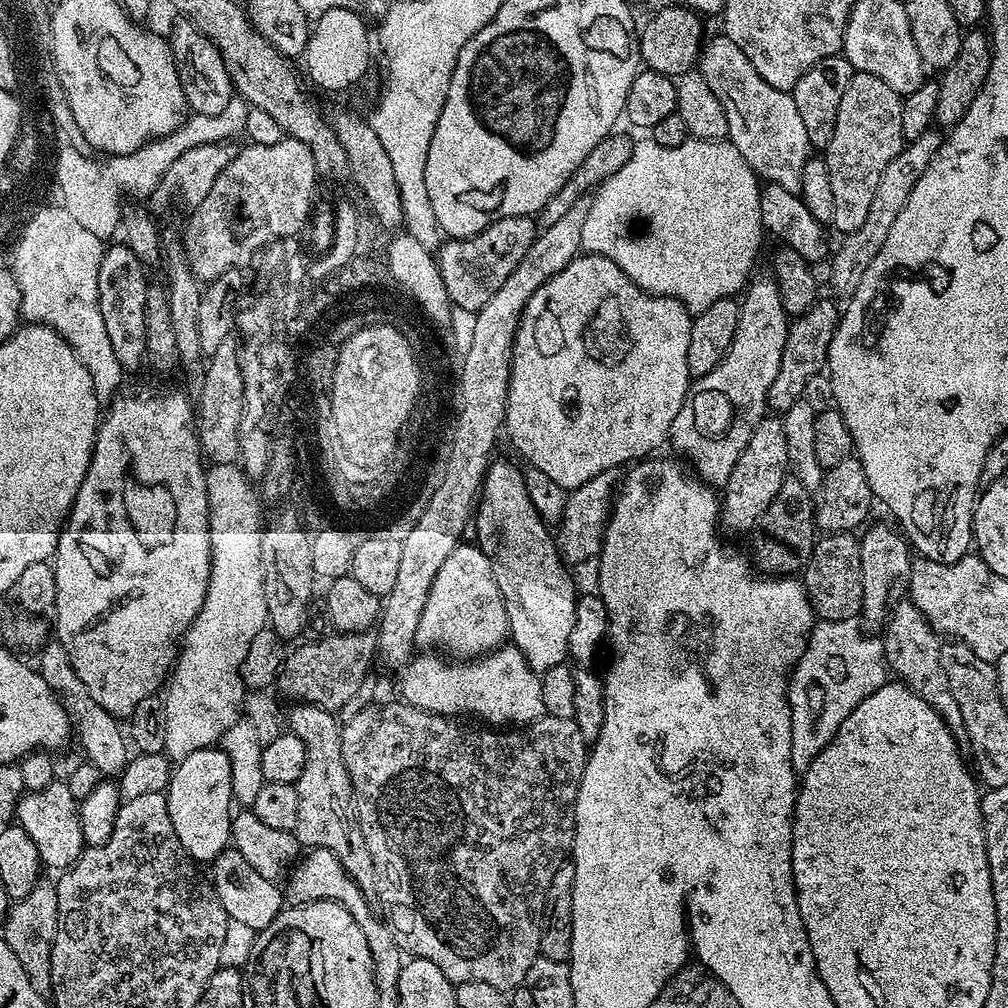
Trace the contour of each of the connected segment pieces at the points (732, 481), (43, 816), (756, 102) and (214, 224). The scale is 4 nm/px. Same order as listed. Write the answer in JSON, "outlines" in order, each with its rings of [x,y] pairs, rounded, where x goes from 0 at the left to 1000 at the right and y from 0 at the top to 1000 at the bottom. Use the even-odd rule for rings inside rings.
{"outlines":[[[[759,415],[752,419],[748,431],[744,431],[744,438],[740,438],[740,446],[736,446],[724,474],[717,481],[714,520],[726,528],[745,529],[753,520],[760,502],[768,498],[768,490],[772,490],[776,478],[784,470],[778,418],[774,415],[766,416],[770,417]]],[[[64,776],[52,777],[37,786],[25,785],[16,801],[14,813],[22,823],[26,823],[26,827],[30,827],[34,839],[38,839],[40,855],[45,862],[67,861],[77,855],[83,845],[85,838],[79,814],[79,798],[73,789],[69,788],[69,780]]],[[[711,34],[705,40],[706,37],[697,45],[692,69],[700,77],[704,89],[712,93],[712,101],[716,101],[720,109],[722,139],[732,149],[732,153],[740,157],[740,161],[751,176],[761,182],[776,185],[776,188],[781,190],[793,191],[796,185],[796,169],[800,169],[800,161],[804,154],[804,144],[800,125],[796,121],[795,114],[792,113],[792,105],[788,105],[786,92],[764,85],[764,81],[760,81],[760,77],[756,77],[752,69],[748,69],[748,62],[744,62],[744,58],[740,58],[740,54],[736,54],[736,50],[728,46],[724,37]]],[[[283,137],[272,145],[256,145],[247,142],[246,147],[239,146],[233,157],[220,169],[208,187],[208,192],[193,203],[190,219],[185,226],[185,245],[187,248],[187,263],[190,271],[199,280],[214,278],[222,266],[242,266],[250,257],[258,254],[258,242],[267,235],[279,234],[279,231],[290,230],[291,227],[302,226],[302,213],[306,206],[307,191],[315,179],[313,162],[305,143],[298,139]]]]}

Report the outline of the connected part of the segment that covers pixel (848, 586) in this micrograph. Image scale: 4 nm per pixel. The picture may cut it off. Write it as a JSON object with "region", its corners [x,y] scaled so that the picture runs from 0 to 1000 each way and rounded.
{"region":[[[843,528],[814,531],[797,564],[796,578],[813,615],[844,615],[852,612],[855,601],[855,554],[852,535]]]}

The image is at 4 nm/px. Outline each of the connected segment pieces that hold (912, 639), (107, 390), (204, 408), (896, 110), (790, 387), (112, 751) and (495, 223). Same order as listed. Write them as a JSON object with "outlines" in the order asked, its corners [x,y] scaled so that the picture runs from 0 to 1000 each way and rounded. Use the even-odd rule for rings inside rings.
{"outlines":[[[[890,594],[884,600],[879,622],[876,624],[875,638],[877,654],[884,666],[889,667],[894,676],[906,683],[912,690],[917,691],[927,700],[927,704],[938,716],[938,720],[949,732],[958,731],[958,720],[954,716],[954,707],[950,704],[950,696],[946,696],[946,688],[942,688],[942,677],[938,677],[938,665],[933,652],[934,632],[921,620],[921,614],[911,605],[904,594]]],[[[39,208],[30,215],[22,233],[15,239],[16,251],[12,254],[10,269],[16,274],[22,288],[23,302],[20,309],[25,318],[45,321],[47,325],[54,325],[65,334],[67,340],[75,346],[81,363],[85,363],[86,369],[89,370],[89,379],[93,379],[93,391],[99,398],[107,399],[120,388],[119,376],[125,373],[125,366],[113,351],[113,342],[109,339],[109,331],[105,331],[105,318],[101,315],[97,300],[97,270],[104,243],[100,235],[89,232],[75,223],[63,230],[58,216],[59,208]]],[[[227,339],[216,343],[202,366],[200,387],[196,390],[196,432],[199,449],[211,461],[234,460],[239,455],[238,421],[241,418],[242,387],[238,357],[235,342]]],[[[846,70],[843,85],[835,93],[835,102],[831,105],[831,121],[827,121],[827,133],[816,152],[819,165],[823,169],[823,189],[827,191],[827,212],[823,219],[833,232],[851,228],[855,220],[859,220],[859,211],[867,201],[867,192],[871,189],[871,181],[875,177],[879,165],[891,157],[891,153],[899,142],[895,133],[895,105],[897,100],[893,92],[883,89],[875,77],[867,77],[867,73]]],[[[811,297],[805,309],[789,314],[782,322],[780,343],[776,347],[776,363],[772,363],[772,375],[762,385],[762,405],[767,410],[777,411],[788,403],[788,399],[799,396],[802,380],[813,369],[818,368],[821,360],[821,344],[825,339],[826,329],[833,319],[835,313],[834,303],[829,303],[828,297]]],[[[48,636],[41,643],[38,651],[40,651],[39,669],[46,674],[47,679],[56,687],[63,697],[63,702],[70,711],[76,735],[79,734],[85,748],[86,757],[97,762],[102,771],[118,771],[125,763],[129,753],[129,740],[124,727],[122,730],[119,724],[118,713],[111,710],[103,701],[93,695],[89,685],[85,684],[85,679],[77,673],[76,667],[72,665],[71,658],[68,657],[68,651],[59,636]]],[[[498,214],[489,217],[477,230],[465,234],[463,238],[444,236],[438,241],[435,261],[438,280],[442,280],[442,292],[448,297],[451,305],[467,310],[475,310],[490,292],[510,272],[510,267],[518,256],[522,256],[522,248],[534,233],[534,222],[528,214]]]]}

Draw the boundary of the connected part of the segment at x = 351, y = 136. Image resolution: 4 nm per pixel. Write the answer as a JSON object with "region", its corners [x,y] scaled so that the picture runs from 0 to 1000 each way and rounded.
{"region":[[[333,111],[327,115],[327,122],[333,139],[339,141],[339,149],[343,149],[343,153],[347,157],[347,178],[361,189],[360,201],[364,207],[371,212],[380,215],[381,222],[393,222],[396,217],[401,217],[399,210],[399,192],[395,190],[395,177],[391,177],[391,168],[387,162],[387,156],[383,153],[383,145],[379,145],[375,133],[371,133],[368,122],[364,118],[361,119],[357,115],[352,115],[349,111]]]}

